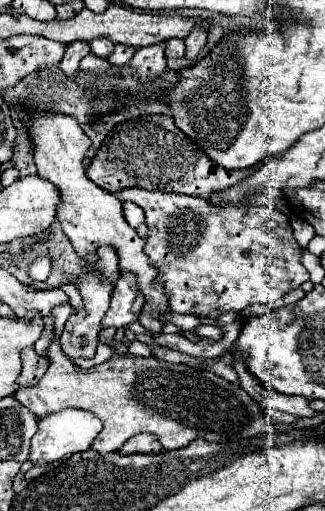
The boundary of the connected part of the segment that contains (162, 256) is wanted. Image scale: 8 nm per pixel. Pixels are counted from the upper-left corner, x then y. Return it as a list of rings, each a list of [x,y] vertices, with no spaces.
[[[142,188],[120,190],[116,196],[120,202],[130,200],[146,212],[148,238],[144,250],[150,264],[158,268],[158,282],[164,286],[172,314],[218,318],[218,314],[242,312],[252,304],[272,304],[308,280],[306,268],[302,266],[302,248],[294,242],[290,220],[274,208],[248,204],[214,206],[200,196],[150,192]]]

